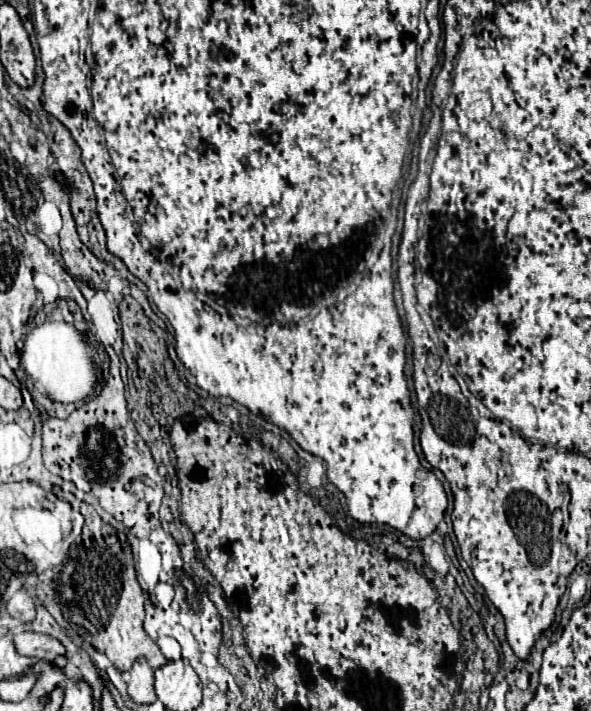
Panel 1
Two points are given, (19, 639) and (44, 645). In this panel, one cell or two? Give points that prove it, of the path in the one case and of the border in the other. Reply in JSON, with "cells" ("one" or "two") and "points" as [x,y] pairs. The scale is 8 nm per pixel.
{"cells":"one","points":[[32,644]]}

